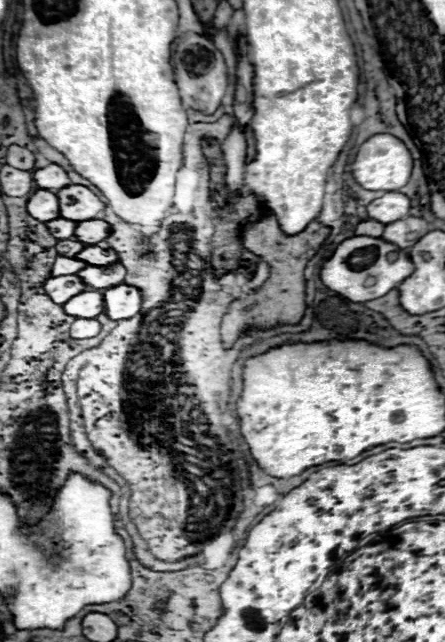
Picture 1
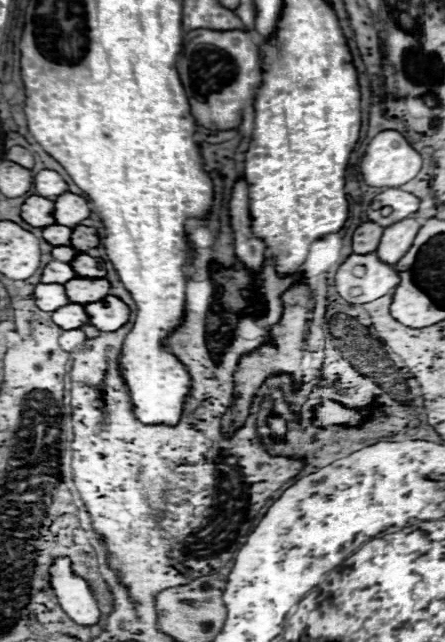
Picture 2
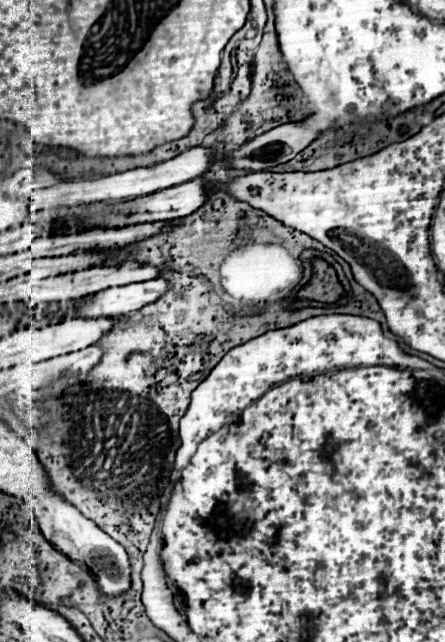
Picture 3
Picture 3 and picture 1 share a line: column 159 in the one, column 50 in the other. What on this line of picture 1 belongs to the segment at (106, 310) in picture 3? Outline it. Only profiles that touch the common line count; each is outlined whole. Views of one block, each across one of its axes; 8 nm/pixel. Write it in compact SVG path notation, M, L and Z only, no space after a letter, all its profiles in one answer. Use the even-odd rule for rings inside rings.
M58 276L58 278L48 278L44 284L44 292L50 296L52 302L56 304L66 304L72 296L84 292L84 284L82 280L78 280L78 276Z

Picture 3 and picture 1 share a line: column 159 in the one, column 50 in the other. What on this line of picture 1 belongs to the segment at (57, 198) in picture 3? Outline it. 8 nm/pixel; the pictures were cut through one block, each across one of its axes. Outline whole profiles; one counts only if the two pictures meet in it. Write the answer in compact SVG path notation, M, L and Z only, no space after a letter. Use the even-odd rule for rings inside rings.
M50 164L46 168L36 170L34 172L34 182L38 184L38 188L50 190L50 192L56 192L56 190L62 190L62 188L70 186L68 174L58 164Z

